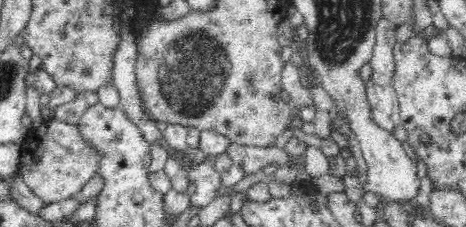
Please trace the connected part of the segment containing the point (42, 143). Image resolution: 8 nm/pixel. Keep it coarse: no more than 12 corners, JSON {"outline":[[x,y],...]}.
{"outline":[[77,124],[28,132],[19,174],[47,204],[76,196],[106,155]]}

